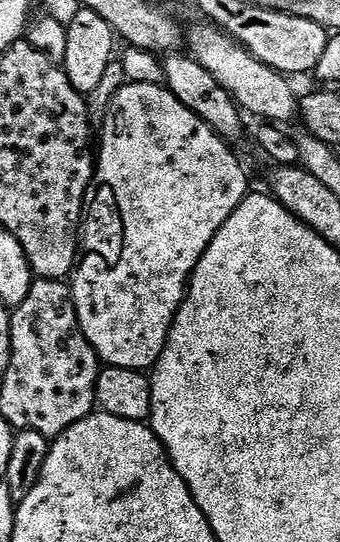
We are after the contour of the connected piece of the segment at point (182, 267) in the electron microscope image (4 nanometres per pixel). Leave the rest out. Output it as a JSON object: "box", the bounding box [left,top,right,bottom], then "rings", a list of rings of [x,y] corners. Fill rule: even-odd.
{"box":[72,84,248,370],"rings":[[[127,84],[112,98],[112,106],[106,115],[106,121],[100,125],[102,132],[102,145],[96,148],[96,171],[92,185],[92,200],[98,205],[94,208],[94,221],[91,222],[90,237],[85,237],[84,244],[90,247],[90,253],[79,259],[72,273],[72,291],[74,293],[74,305],[78,311],[78,325],[82,327],[83,334],[94,347],[99,361],[116,368],[137,368],[139,370],[153,369],[157,364],[160,354],[166,348],[166,342],[170,339],[170,327],[174,325],[174,319],[183,300],[186,299],[188,285],[203,254],[210,249],[210,243],[216,238],[216,234],[222,231],[224,222],[241,206],[242,201],[248,195],[246,189],[246,172],[242,169],[240,161],[234,157],[234,152],[227,141],[222,140],[211,130],[199,116],[192,114],[176,94],[172,94],[169,88],[162,84]],[[122,232],[122,248],[114,239]]]}

